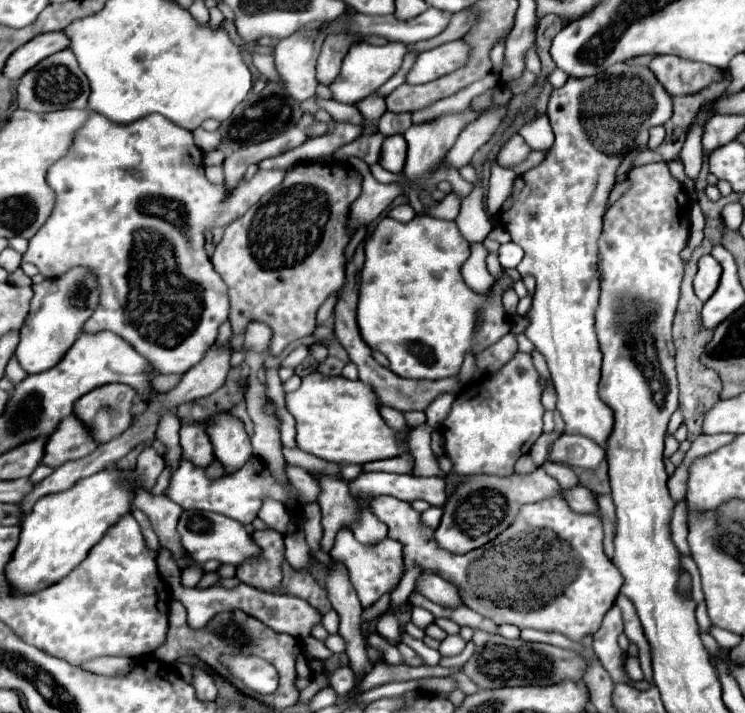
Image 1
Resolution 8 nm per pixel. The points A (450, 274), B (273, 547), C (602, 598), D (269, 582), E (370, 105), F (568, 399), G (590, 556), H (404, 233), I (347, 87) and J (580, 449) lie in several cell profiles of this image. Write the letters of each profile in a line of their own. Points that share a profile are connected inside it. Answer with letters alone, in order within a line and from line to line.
A H
B D
C G
E
F
I
J

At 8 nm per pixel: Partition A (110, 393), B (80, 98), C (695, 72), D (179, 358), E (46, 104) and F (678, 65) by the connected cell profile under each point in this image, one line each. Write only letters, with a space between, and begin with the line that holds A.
A
B E
C F
D

